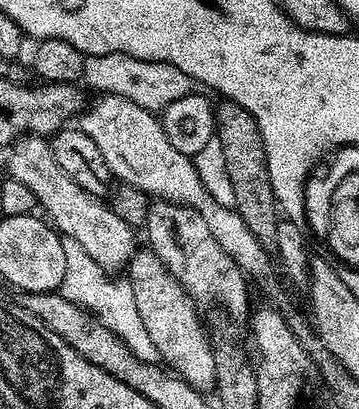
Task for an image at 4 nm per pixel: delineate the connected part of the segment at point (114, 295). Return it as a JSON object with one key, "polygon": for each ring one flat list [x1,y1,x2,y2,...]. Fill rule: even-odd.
{"polygon":[[62,237,62,246,64,247,64,279,58,288,61,292,66,292,67,297,72,297,83,305,85,309,97,318,97,322,109,331,117,335,135,356,142,362,154,363,159,360,156,346,148,336,148,331,144,328,144,322,140,319,140,310,136,308,136,298,132,295,132,287,129,280,113,281,111,274,76,239,71,237]]}

